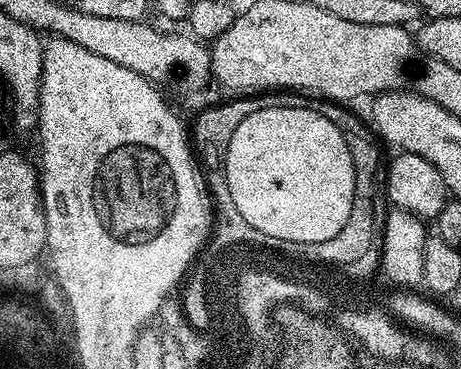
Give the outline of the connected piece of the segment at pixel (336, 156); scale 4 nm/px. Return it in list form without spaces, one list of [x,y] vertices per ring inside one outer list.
[[[312,106],[272,107],[251,113],[227,145],[223,178],[243,221],[270,237],[323,242],[351,217],[355,169],[343,133]]]

